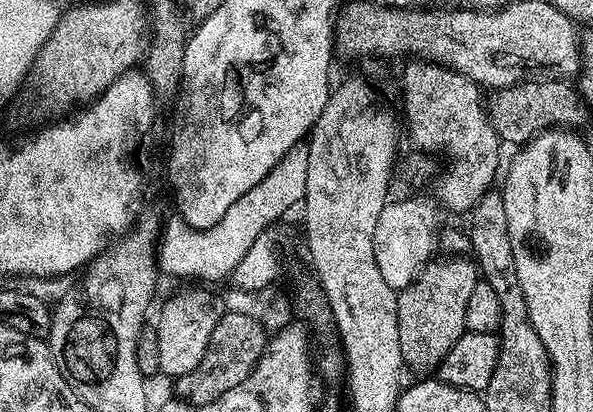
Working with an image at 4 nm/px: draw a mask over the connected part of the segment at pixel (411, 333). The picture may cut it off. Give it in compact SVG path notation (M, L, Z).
M465 259L431 261L418 273L413 282L400 290L396 301L396 323L399 325L399 347L404 366L417 375L433 374L442 359L467 331L466 303L479 279L476 264Z

